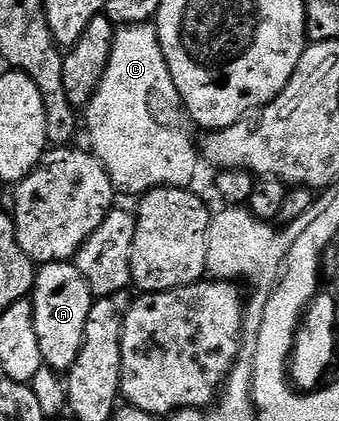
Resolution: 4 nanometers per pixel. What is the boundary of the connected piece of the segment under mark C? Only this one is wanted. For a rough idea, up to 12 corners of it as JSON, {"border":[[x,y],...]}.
{"border":[[152,23],[121,27],[88,102],[117,192],[191,188],[198,147],[176,95]]}

